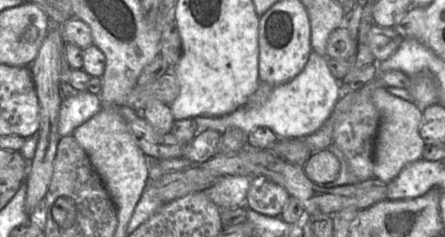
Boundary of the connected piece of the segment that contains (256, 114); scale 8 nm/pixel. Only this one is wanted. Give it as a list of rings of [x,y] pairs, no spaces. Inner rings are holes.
[[[312,50],[303,71],[292,80],[274,86],[271,96],[262,106],[239,108],[222,117],[196,117],[194,121],[197,125],[197,134],[206,130],[215,130],[223,134],[231,127],[250,134],[258,128],[266,127],[281,139],[302,138],[323,126],[343,93],[341,82],[332,76],[327,66],[327,57],[320,56]]]

